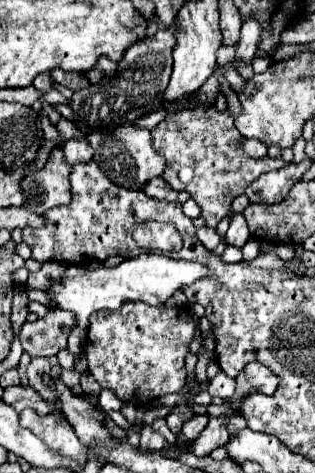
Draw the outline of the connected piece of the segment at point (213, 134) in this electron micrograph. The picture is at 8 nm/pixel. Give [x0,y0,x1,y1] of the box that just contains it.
[152,105,290,227]

